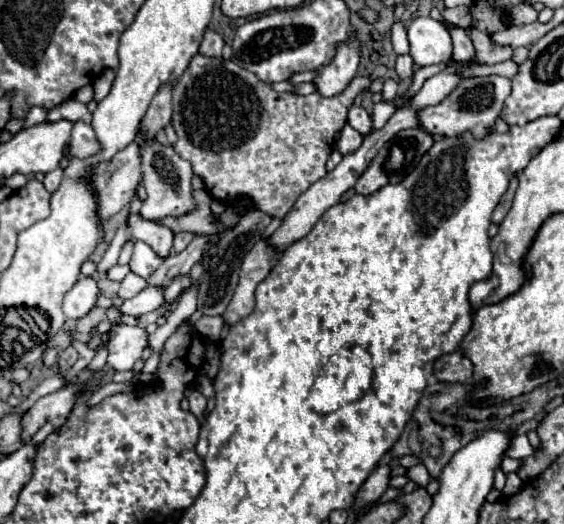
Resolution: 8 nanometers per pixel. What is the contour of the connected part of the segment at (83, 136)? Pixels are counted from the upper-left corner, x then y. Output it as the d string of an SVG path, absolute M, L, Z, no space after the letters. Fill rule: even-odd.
M75 122L73 126L73 134L71 134L71 148L69 148L69 154L63 158L61 162L61 168L67 168L67 164L73 160L73 158L79 158L79 160L85 160L85 158L91 158L95 156L97 152L101 150L101 144L93 132L93 128L85 122Z

